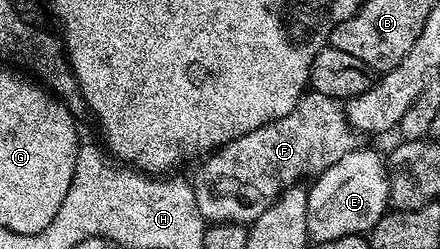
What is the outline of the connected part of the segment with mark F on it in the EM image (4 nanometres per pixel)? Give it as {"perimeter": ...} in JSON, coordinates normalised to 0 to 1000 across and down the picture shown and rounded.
{"perimeter":[[[718,361],[695,369],[650,466],[516,570],[452,655],[445,703],[432,715],[450,835],[482,900],[570,900],[657,747],[675,743],[689,699],[725,707],[743,667],[805,610],[809,550],[775,398]]]}

